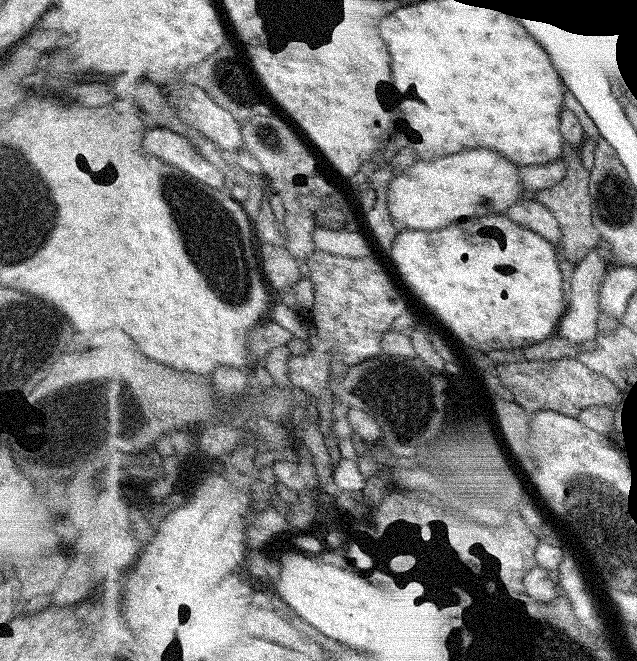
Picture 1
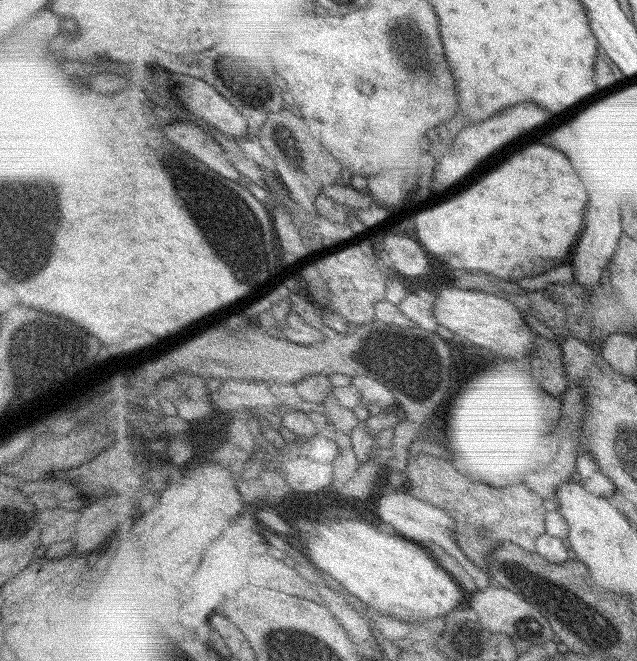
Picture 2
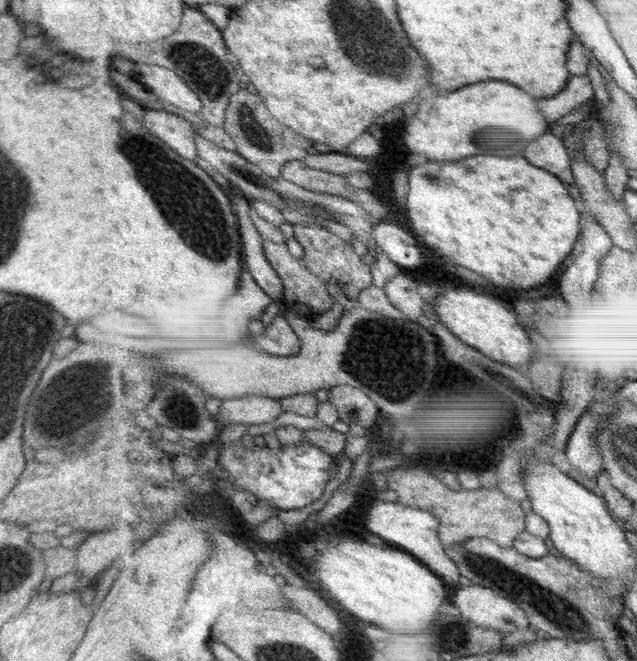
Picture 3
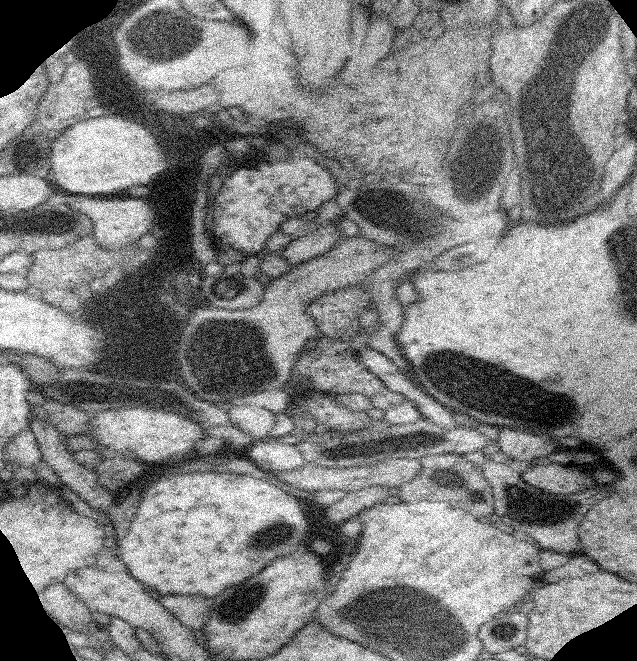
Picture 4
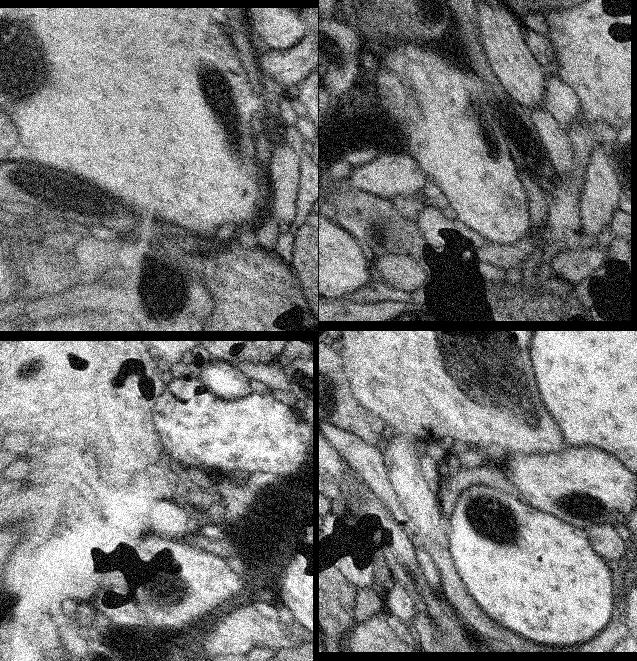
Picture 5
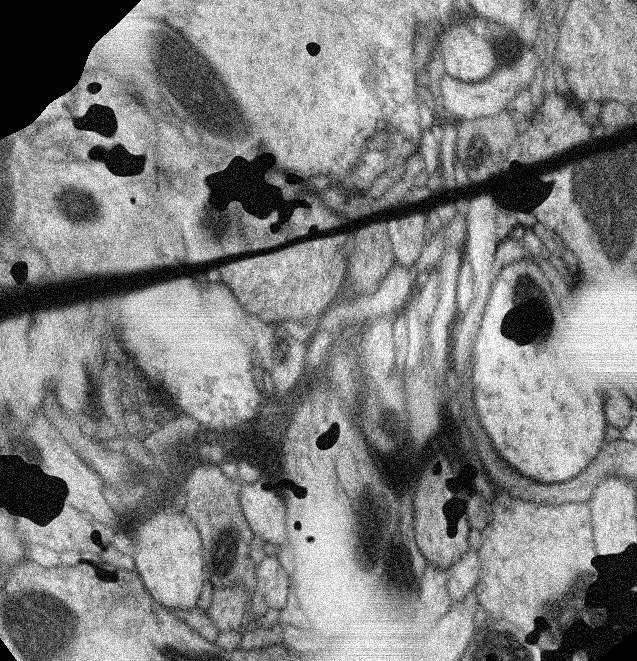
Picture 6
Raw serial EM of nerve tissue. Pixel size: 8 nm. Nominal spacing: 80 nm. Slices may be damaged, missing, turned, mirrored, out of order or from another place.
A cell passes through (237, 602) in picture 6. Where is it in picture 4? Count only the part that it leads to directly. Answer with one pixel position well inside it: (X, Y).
(8, 194)

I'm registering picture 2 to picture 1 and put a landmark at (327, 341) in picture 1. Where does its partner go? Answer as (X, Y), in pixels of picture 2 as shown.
(328, 310)

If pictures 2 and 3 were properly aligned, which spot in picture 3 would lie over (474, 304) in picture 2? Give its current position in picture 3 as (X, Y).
(466, 304)

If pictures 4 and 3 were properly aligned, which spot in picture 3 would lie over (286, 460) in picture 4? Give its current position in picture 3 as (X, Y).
(389, 237)

